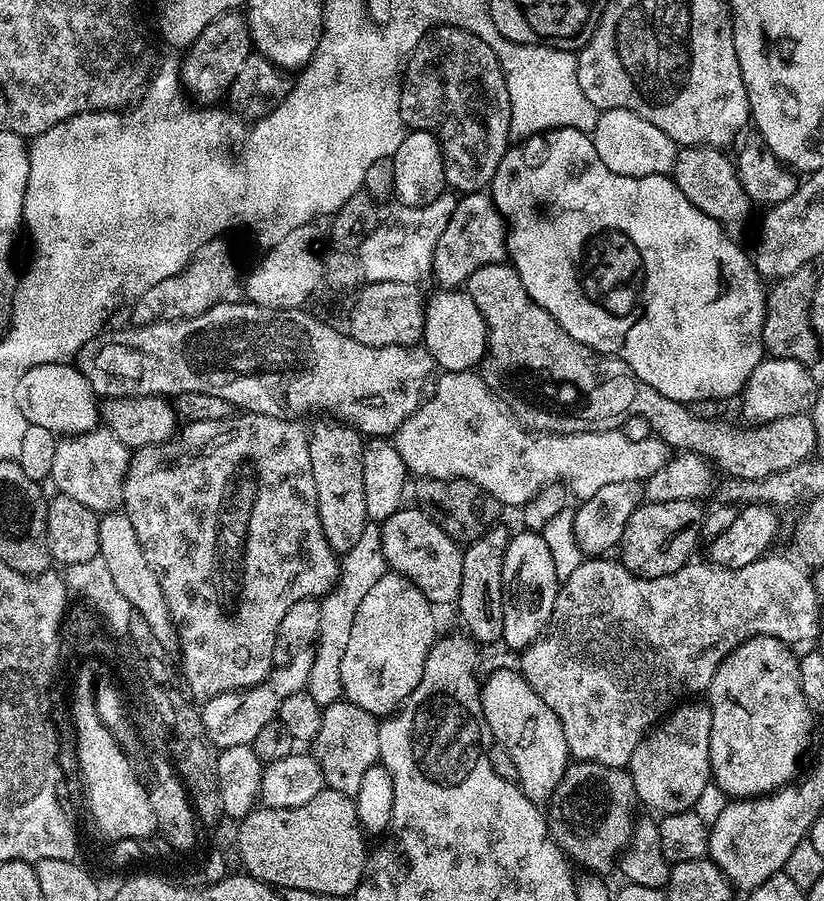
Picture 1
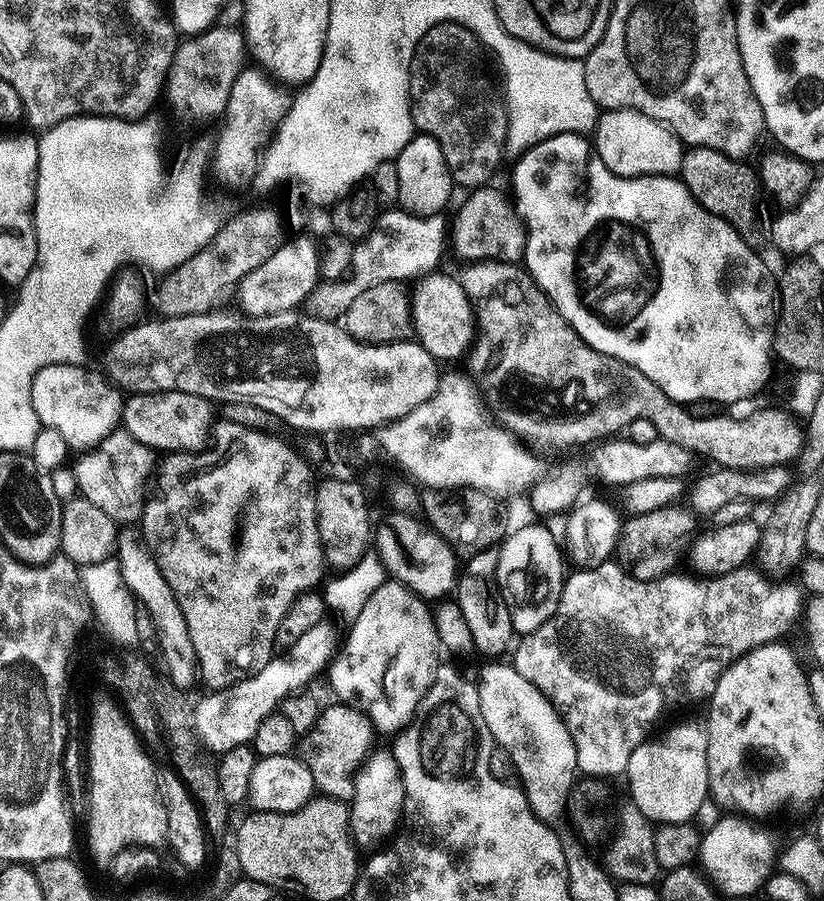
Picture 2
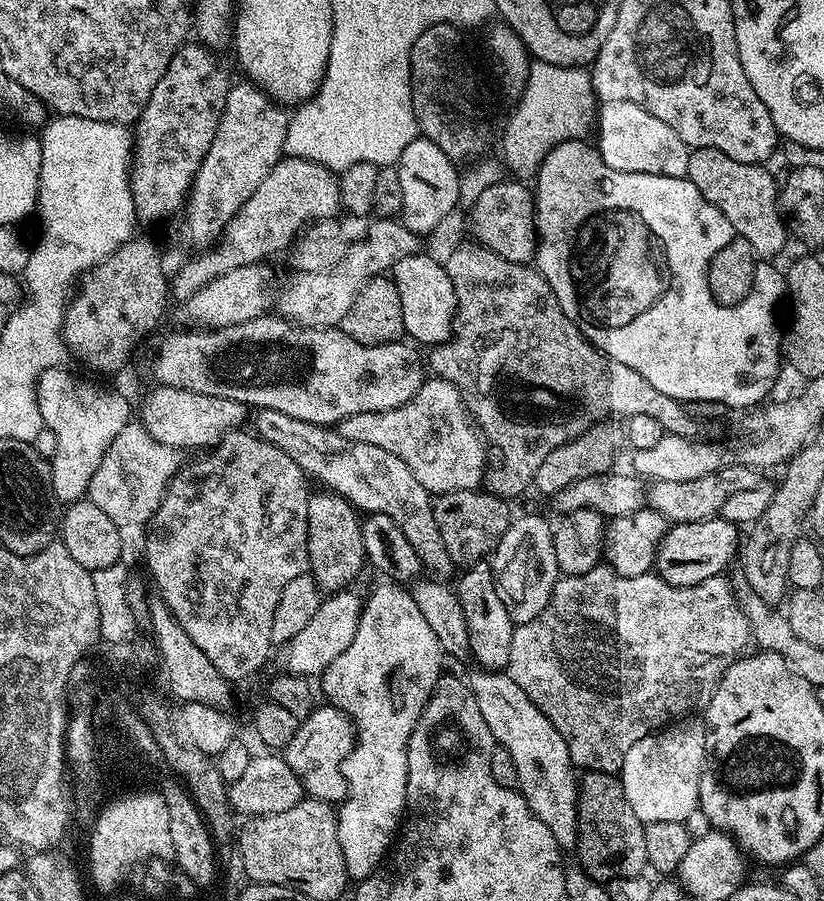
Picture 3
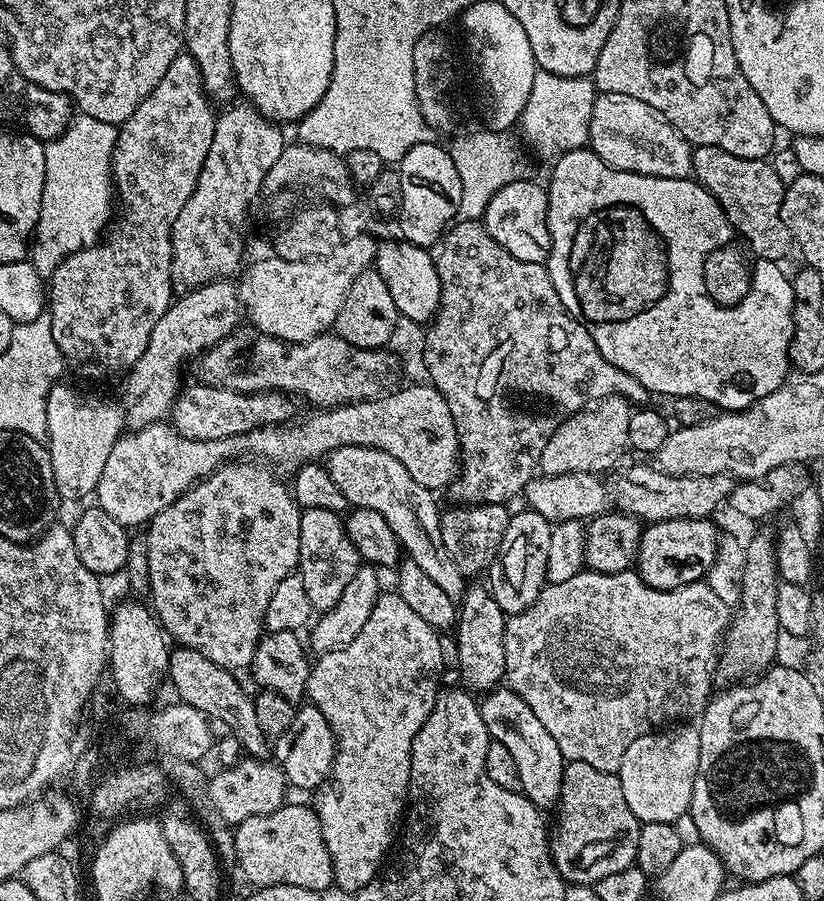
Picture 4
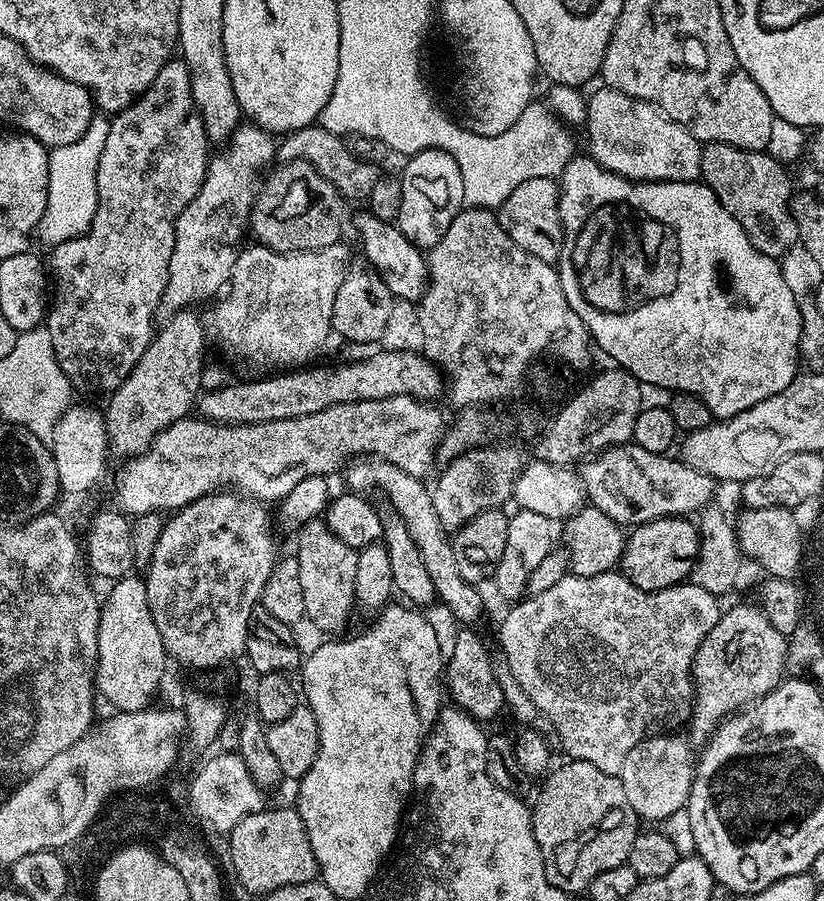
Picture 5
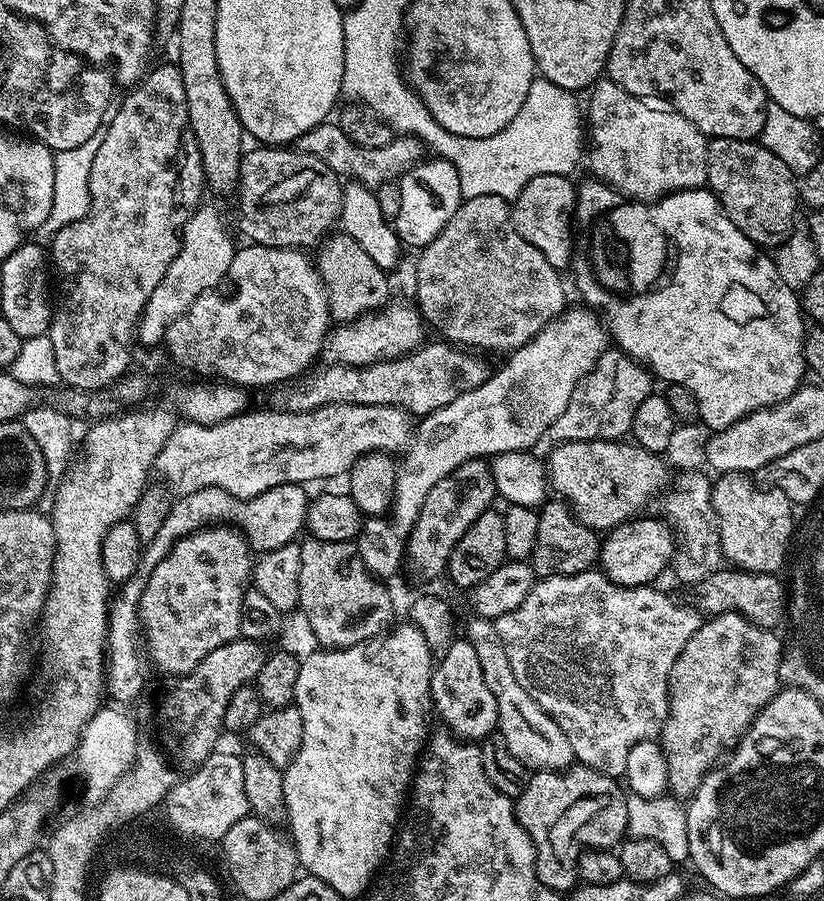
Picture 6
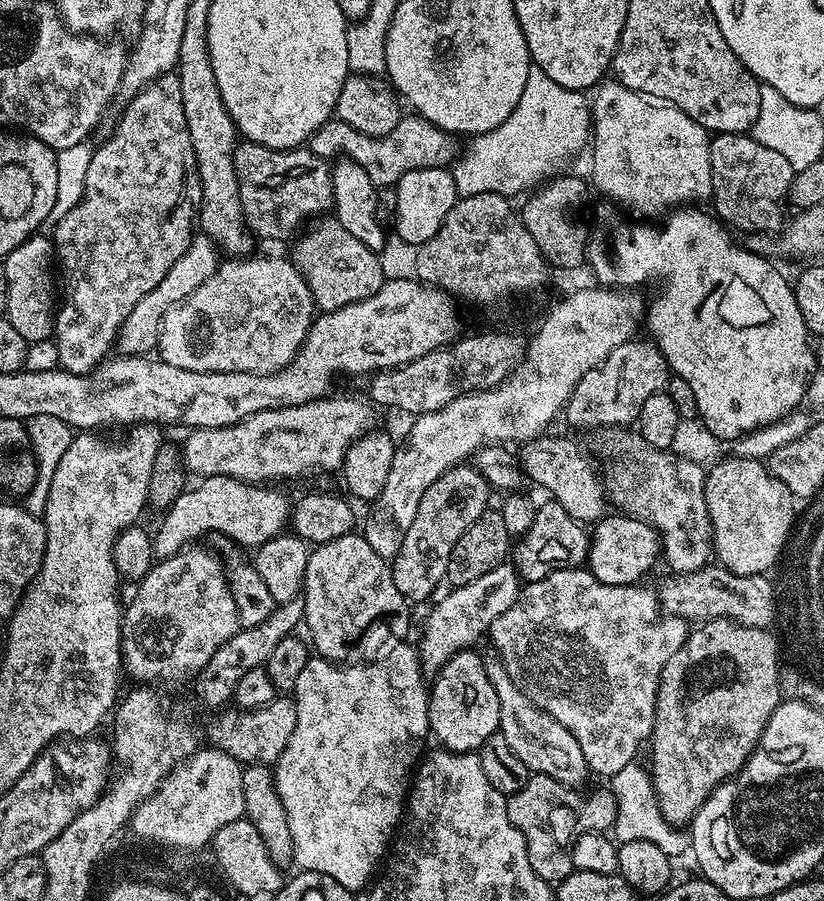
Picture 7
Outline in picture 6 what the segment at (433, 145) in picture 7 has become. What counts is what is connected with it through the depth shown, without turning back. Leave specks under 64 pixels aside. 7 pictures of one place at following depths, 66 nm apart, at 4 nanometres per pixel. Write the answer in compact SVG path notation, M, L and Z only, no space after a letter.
M325 122L314 126L314 130L306 130L294 141L295 147L299 151L309 152L322 158L322 162L326 162L326 166L330 166L330 170L334 170L337 176L351 178L355 183L365 184L367 188L373 190L388 180L399 180L401 176L405 176L414 165L421 163L425 155L423 152L426 152L425 145L416 137L403 134L397 135L386 146L363 148L350 139L341 125L339 128L332 123Z

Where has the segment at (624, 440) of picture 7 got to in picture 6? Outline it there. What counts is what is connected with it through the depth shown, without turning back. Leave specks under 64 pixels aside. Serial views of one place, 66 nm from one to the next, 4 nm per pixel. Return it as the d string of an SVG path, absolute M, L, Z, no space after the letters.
M701 471L685 473L685 478L680 482L681 492L669 496L664 513L677 538L672 574L689 586L704 581L710 574L719 571L724 564L720 523L712 504L712 482L704 475L706 474Z

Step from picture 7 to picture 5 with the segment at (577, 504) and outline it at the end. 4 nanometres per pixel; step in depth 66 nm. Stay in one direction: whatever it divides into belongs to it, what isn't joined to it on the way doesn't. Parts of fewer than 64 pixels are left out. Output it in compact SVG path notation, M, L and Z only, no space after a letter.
M631 442L605 448L585 459L580 467L581 484L591 507L602 510L624 528L633 528L659 517L682 518L699 513L713 501L716 487L712 476L694 470L683 459L645 450Z

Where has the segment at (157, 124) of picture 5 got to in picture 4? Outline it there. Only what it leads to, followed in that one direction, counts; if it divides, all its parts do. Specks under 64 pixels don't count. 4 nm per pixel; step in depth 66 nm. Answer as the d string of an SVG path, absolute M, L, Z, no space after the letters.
M182 50L178 54L178 58L174 58L174 62L170 62L170 67L166 70L166 74L162 74L162 79L158 81L158 86L154 86L154 90L150 90L150 94L146 94L146 98L142 98L142 103L138 106L138 110L134 110L134 114L130 114L130 118L126 118L126 122L119 125L116 134L116 145L112 151L112 182L114 196L118 201L120 221L117 224L115 221L99 242L67 256L50 274L50 283L46 288L46 323L52 327L54 342L58 342L58 350L62 354L65 365L71 371L73 368L78 375L85 376L88 380L108 380L111 376L119 376L120 378L127 374L134 364L138 362L138 358L141 358L142 354L145 353L150 334L154 331L154 326L157 325L158 320L162 318L162 314L165 314L167 308L173 303L172 224L177 220L182 206L186 206L186 198L190 198L190 194L194 194L194 190L198 186L198 174L202 174L202 162L206 162L206 154L210 154L210 142L214 142L216 117L217 113L214 111L214 105L208 99L208 95L204 93L202 74L198 70L198 62L194 62L194 58L187 50Z

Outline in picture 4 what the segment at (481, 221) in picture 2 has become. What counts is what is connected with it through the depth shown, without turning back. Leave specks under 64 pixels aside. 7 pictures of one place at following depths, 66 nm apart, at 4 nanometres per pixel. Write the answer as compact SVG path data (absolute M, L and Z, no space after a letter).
M519 178L502 186L490 198L484 210L482 223L484 229L514 258L522 262L544 264L550 250L550 230L548 229L548 190L543 183L535 184L527 178Z

